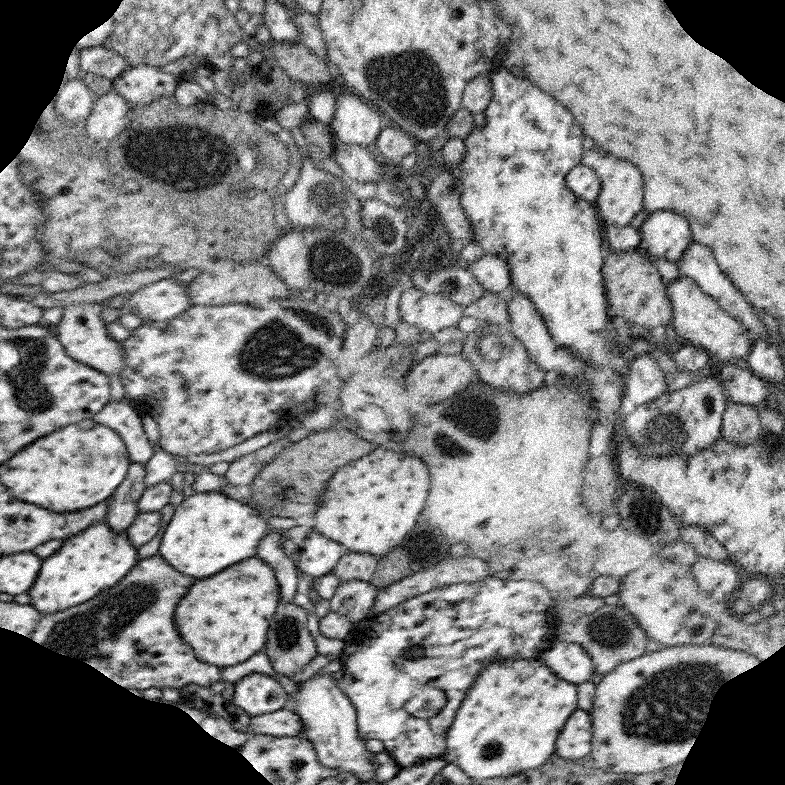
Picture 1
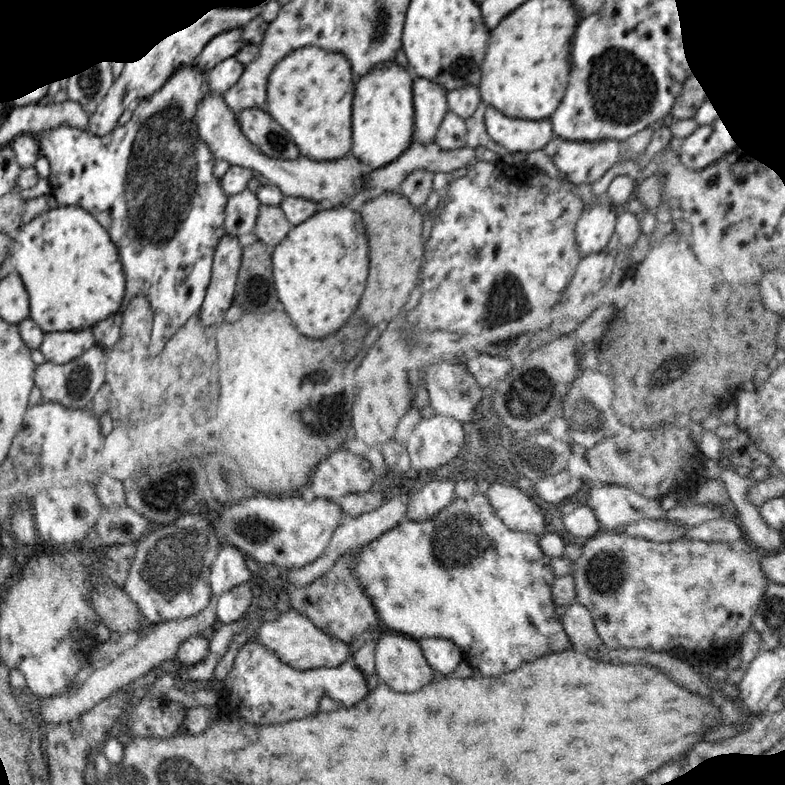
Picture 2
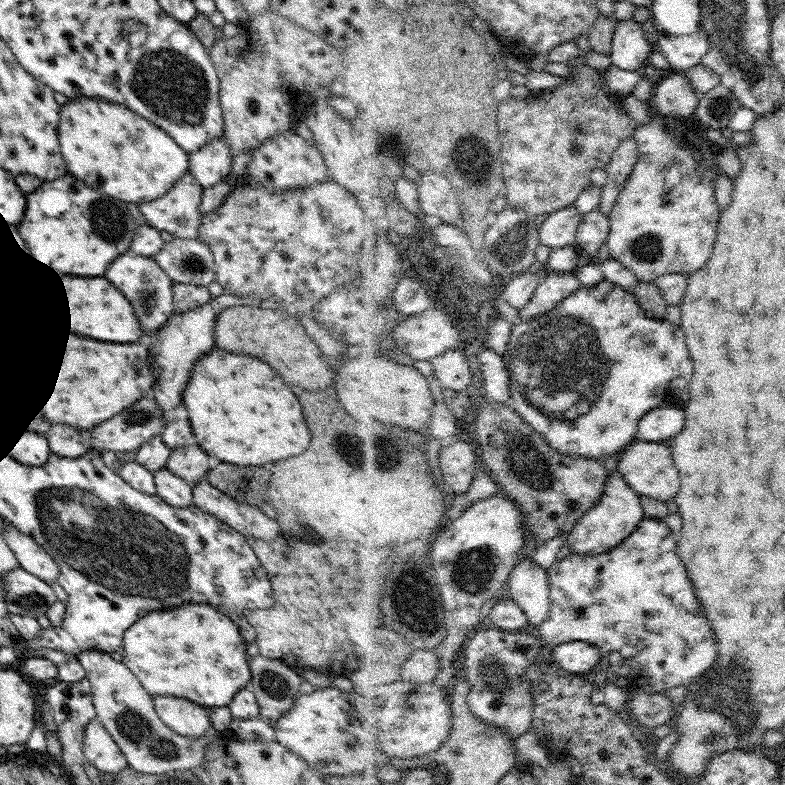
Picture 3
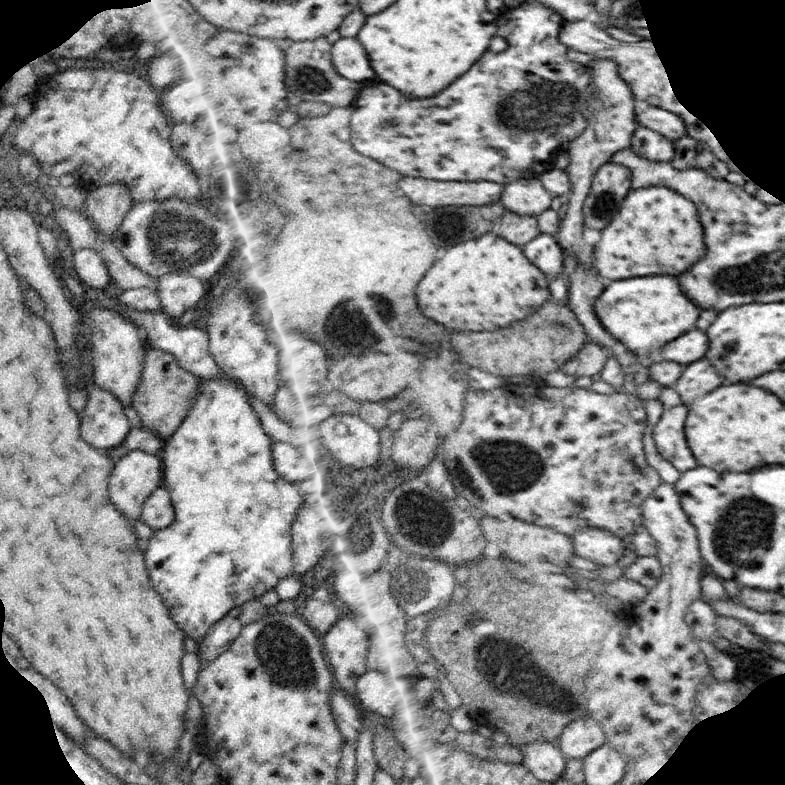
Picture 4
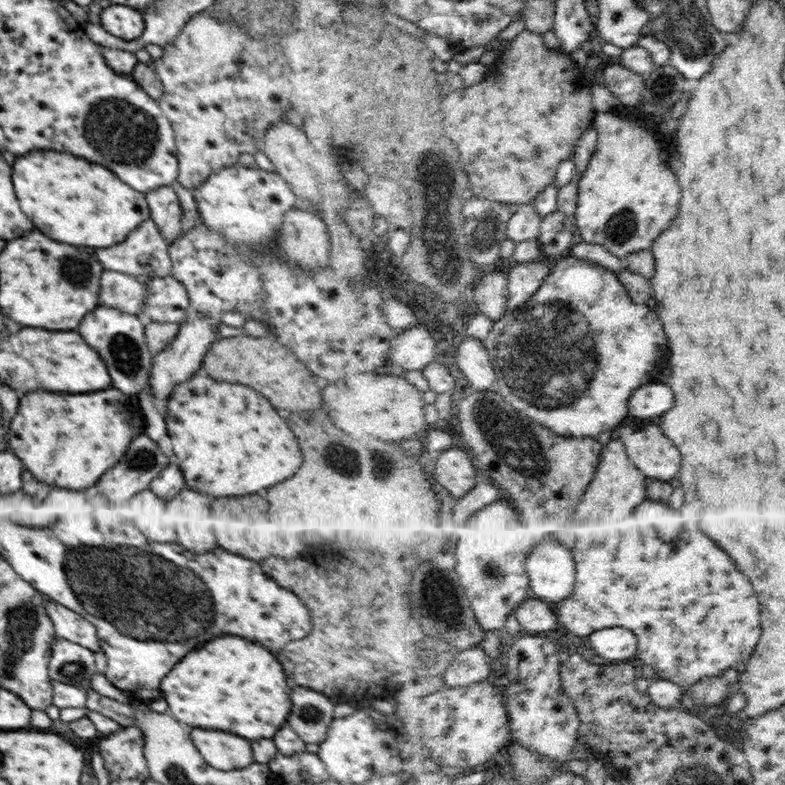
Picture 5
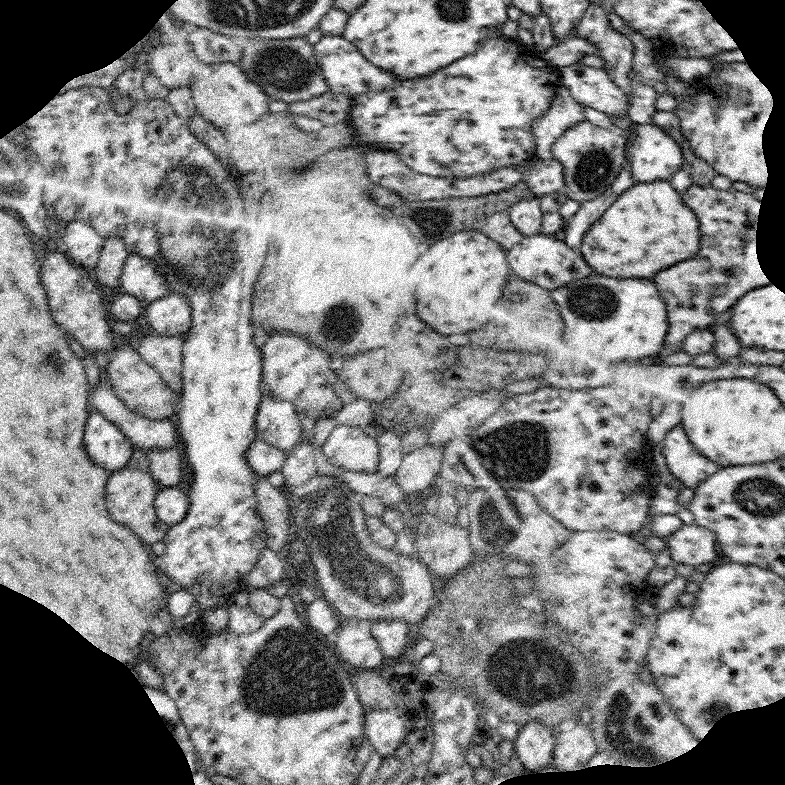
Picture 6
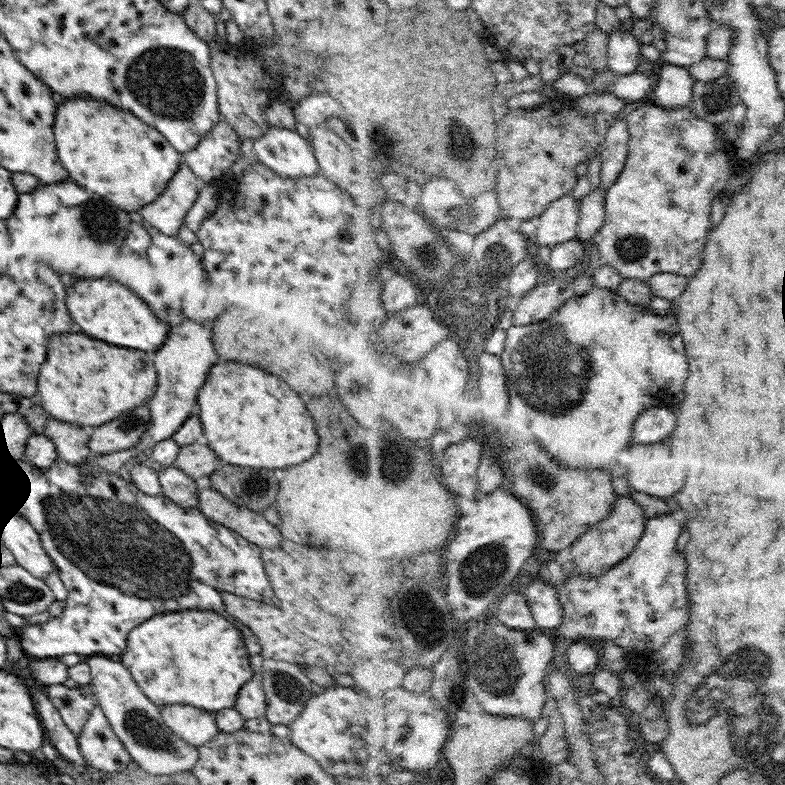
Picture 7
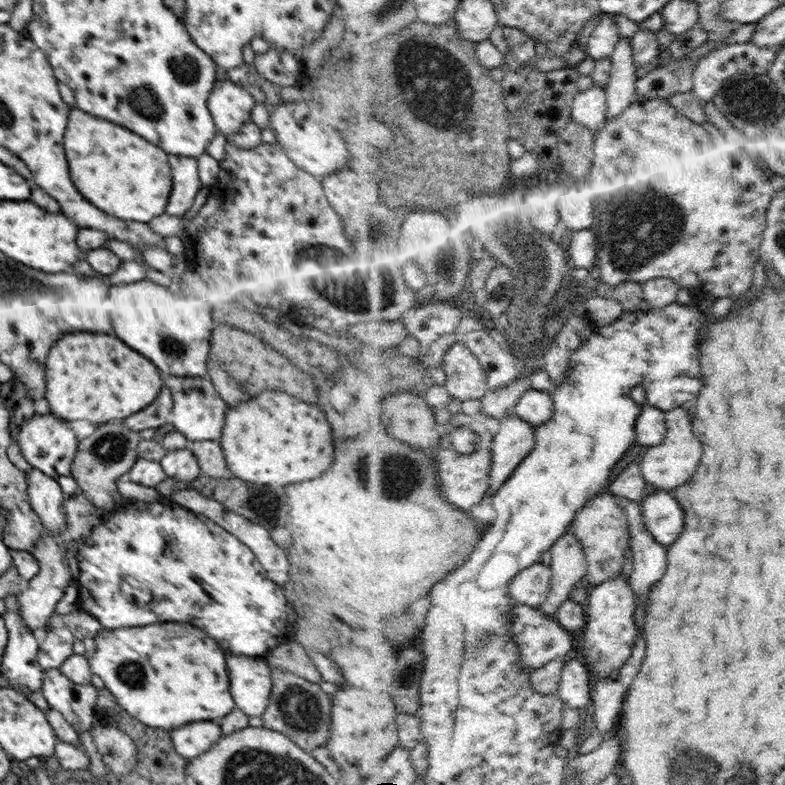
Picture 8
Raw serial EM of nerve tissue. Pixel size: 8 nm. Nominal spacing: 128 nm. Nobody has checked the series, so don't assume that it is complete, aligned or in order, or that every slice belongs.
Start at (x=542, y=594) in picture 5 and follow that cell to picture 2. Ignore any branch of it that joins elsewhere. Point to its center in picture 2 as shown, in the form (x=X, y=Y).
(x=232, y=609)

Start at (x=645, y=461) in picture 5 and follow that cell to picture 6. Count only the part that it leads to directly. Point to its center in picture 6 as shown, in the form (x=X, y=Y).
(x=128, y=495)

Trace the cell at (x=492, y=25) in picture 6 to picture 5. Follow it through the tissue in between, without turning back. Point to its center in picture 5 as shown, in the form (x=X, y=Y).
(x=228, y=684)

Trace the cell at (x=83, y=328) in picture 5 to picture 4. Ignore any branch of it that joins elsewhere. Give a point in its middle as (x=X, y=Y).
(x=688, y=346)

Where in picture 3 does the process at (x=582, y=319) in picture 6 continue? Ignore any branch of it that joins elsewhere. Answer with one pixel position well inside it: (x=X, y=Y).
(x=91, y=306)

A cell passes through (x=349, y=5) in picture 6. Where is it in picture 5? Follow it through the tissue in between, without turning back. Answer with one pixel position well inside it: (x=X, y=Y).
(x=228, y=752)

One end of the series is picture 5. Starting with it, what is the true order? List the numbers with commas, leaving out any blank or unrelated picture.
5, 3, 7, 2, 4, 1, 8, 6

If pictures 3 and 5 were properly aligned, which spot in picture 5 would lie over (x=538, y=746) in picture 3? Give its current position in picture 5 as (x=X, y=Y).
(x=587, y=738)

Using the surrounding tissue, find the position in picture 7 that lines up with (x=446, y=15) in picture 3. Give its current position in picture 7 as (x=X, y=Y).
(x=441, y=13)

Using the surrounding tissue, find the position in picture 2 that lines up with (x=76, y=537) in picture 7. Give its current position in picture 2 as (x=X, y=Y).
(x=158, y=131)

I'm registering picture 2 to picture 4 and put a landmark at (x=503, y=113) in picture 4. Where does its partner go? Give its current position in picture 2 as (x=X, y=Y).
(x=156, y=212)

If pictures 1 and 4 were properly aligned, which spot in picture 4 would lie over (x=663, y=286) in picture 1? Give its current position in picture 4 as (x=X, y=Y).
(x=127, y=381)

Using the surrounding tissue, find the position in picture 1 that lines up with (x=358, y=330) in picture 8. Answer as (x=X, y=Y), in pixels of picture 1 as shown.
(x=336, y=371)

